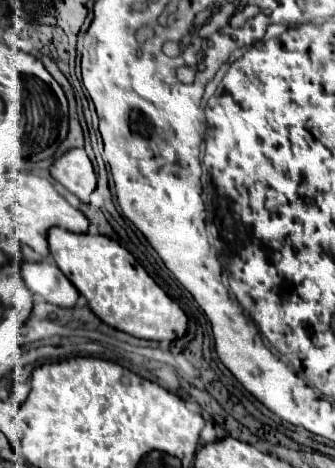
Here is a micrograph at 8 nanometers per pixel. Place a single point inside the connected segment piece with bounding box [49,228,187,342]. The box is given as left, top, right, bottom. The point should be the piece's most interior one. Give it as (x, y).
(122, 294)

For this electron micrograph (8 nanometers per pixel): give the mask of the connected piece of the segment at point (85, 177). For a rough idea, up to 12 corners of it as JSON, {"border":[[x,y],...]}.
{"border":[[83,148],[69,150],[51,176],[81,202],[97,184]]}

